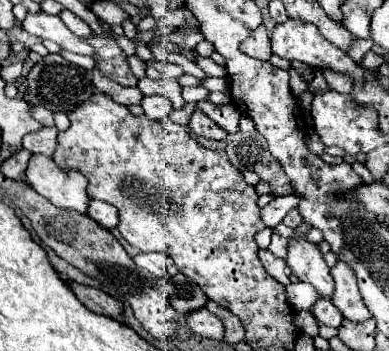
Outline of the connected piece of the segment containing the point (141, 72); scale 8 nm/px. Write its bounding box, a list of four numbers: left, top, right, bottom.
[127,55,146,79]

